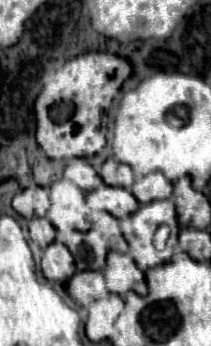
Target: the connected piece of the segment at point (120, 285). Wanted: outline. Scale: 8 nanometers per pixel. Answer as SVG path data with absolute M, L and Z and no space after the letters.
M111 251L107 255L107 267L105 267L103 275L107 281L107 289L111 293L125 293L131 289L147 293L145 277L137 269L135 261L129 255L121 255L121 253Z

